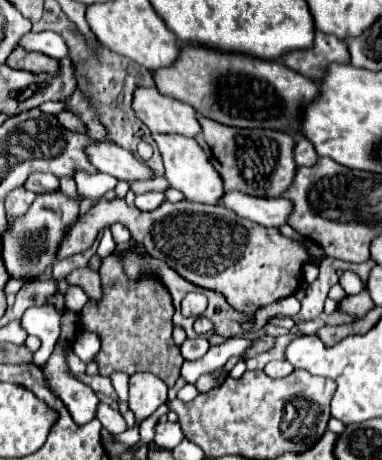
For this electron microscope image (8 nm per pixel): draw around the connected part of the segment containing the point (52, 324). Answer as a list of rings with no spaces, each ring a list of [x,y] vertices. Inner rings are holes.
[[[33,305],[25,309],[21,317],[21,327],[27,331],[27,335],[35,335],[41,339],[39,351],[33,353],[31,363],[41,367],[49,355],[55,349],[57,337],[59,337],[59,313],[53,309],[53,305]]]

